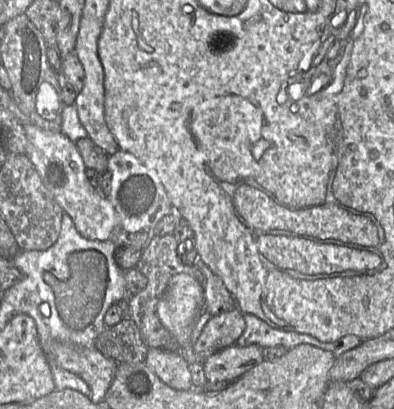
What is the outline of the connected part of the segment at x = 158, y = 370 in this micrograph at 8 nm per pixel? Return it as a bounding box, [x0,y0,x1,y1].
[146,349,193,391]

